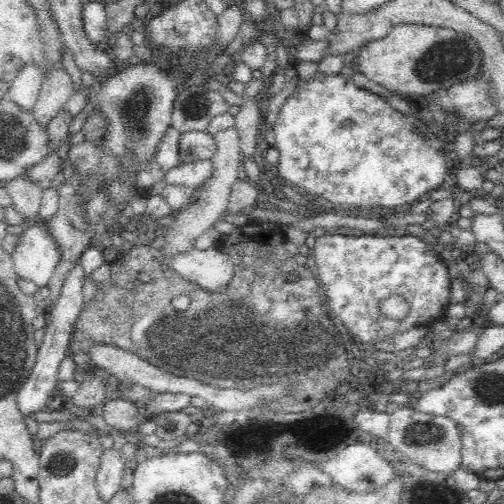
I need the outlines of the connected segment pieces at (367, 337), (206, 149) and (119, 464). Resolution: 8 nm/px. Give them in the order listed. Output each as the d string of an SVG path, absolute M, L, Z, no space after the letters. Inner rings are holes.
M326 234L316 240L316 248L312 250L316 268L318 268L318 278L322 284L322 290L326 290L328 302L324 304L328 310L328 316L332 318L332 324L336 326L336 332L342 334L352 334L358 344L370 344L376 338L382 338L384 334L392 332L404 332L414 326L432 326L436 320L446 318L452 294L452 280L450 280L450 270L446 266L446 260L442 256L436 256L432 250L432 240L426 238L416 238L410 234L392 236L392 238L380 238L380 236L350 236L350 234ZM390 294L402 294L408 298L412 310L404 320L390 320L384 318L378 310L378 304L390 296Z
M188 130L178 134L178 162L194 162L202 158L212 158L216 146L214 136L208 130Z
M106 448L102 450L98 472L96 472L96 482L98 482L98 492L100 496L108 502L118 488L122 488L122 474L126 470L126 458L122 458L122 450Z

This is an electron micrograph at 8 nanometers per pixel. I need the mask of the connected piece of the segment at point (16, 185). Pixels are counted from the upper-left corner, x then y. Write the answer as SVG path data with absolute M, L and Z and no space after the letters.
M14 178L12 182L6 182L6 188L12 198L12 206L20 214L20 224L24 228L32 224L40 224L38 210L40 210L44 188L26 178Z

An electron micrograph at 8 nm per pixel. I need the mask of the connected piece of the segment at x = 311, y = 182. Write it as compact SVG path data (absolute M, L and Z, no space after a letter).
M316 74L308 82L300 82L296 92L286 100L278 112L274 126L276 148L280 152L276 168L292 188L308 198L322 198L332 202L340 212L366 212L374 206L396 208L402 204L416 204L432 190L442 188L444 176L452 172L452 158L442 154L438 144L428 142L416 128L412 116L392 108L382 96L372 90L354 86L352 80L336 74Z

